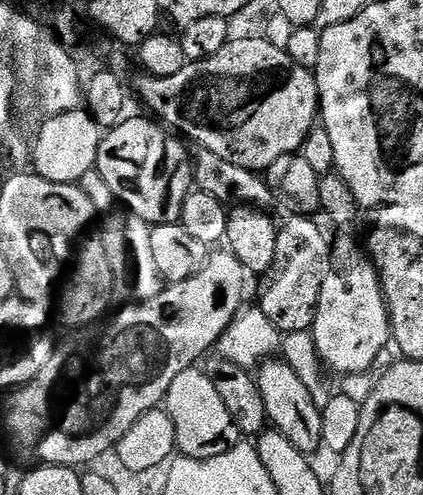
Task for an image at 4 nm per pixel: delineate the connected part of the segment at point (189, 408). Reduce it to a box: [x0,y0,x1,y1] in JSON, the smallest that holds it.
[166,368,242,460]

